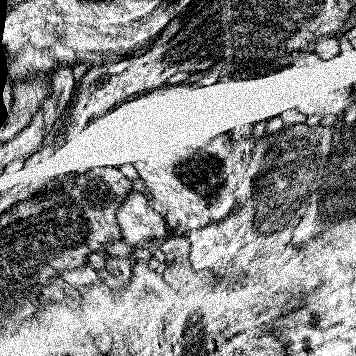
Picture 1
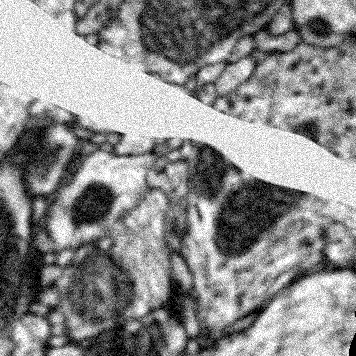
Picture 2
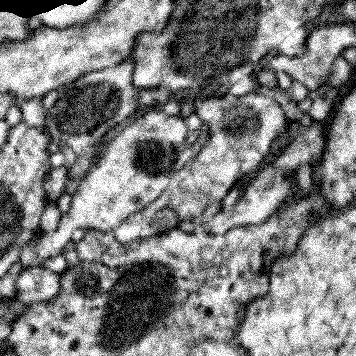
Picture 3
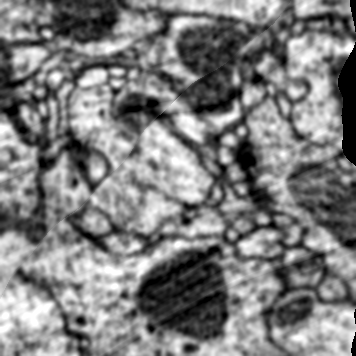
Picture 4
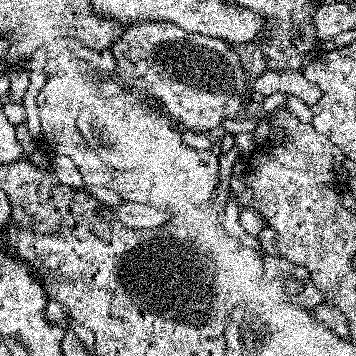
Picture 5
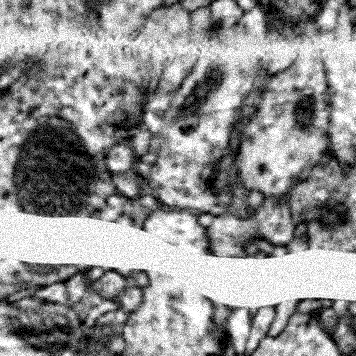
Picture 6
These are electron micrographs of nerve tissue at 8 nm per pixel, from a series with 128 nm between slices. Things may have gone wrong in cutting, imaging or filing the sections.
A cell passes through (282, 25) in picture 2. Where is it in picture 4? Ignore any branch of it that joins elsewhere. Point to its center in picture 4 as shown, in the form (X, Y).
(331, 289)

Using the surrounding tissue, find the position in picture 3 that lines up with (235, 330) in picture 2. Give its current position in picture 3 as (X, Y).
(247, 285)

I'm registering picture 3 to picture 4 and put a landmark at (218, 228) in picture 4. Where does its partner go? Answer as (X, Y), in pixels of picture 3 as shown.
(80, 263)

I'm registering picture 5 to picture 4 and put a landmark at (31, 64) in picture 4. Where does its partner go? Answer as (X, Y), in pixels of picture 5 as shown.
(8, 45)

